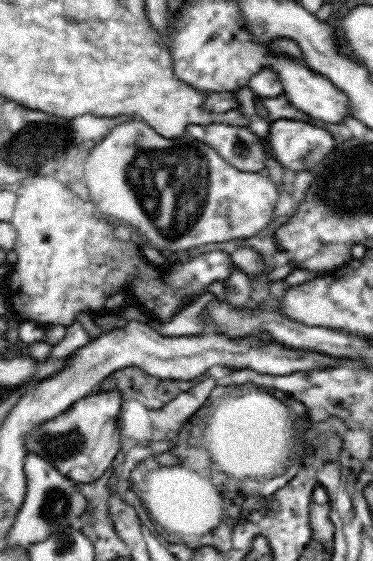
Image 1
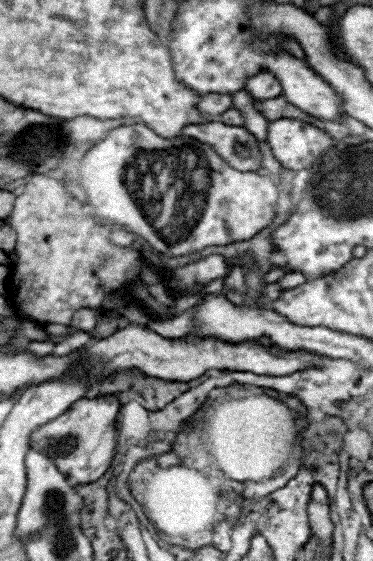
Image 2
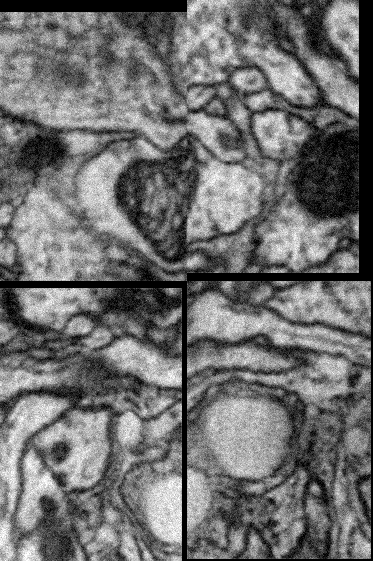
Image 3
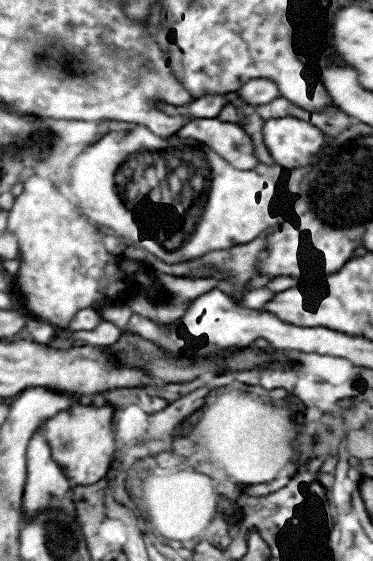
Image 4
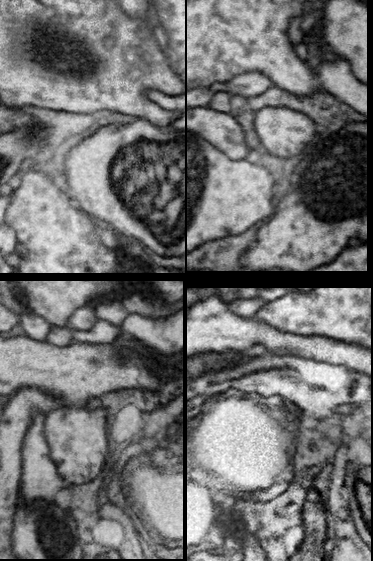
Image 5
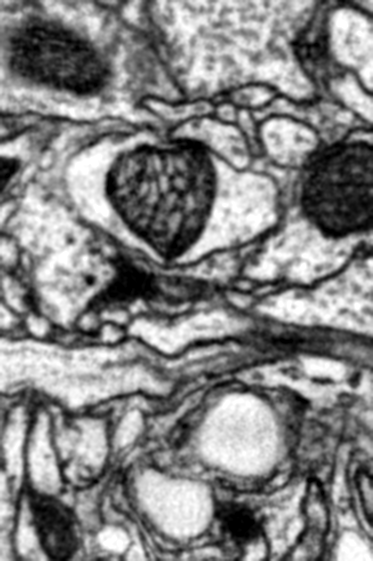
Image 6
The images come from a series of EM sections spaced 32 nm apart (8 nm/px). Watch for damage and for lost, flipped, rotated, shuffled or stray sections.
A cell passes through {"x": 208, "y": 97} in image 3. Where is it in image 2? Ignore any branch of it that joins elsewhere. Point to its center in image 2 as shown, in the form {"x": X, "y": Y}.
{"x": 213, "y": 104}

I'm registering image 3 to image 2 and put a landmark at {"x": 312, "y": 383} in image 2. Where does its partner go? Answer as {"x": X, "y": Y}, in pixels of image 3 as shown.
{"x": 309, "y": 380}

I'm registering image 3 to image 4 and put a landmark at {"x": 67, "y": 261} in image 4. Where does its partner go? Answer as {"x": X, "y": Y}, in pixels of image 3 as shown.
{"x": 67, "y": 273}

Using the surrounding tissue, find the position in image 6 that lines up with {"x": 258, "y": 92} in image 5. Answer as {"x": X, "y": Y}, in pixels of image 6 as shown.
{"x": 264, "y": 102}

